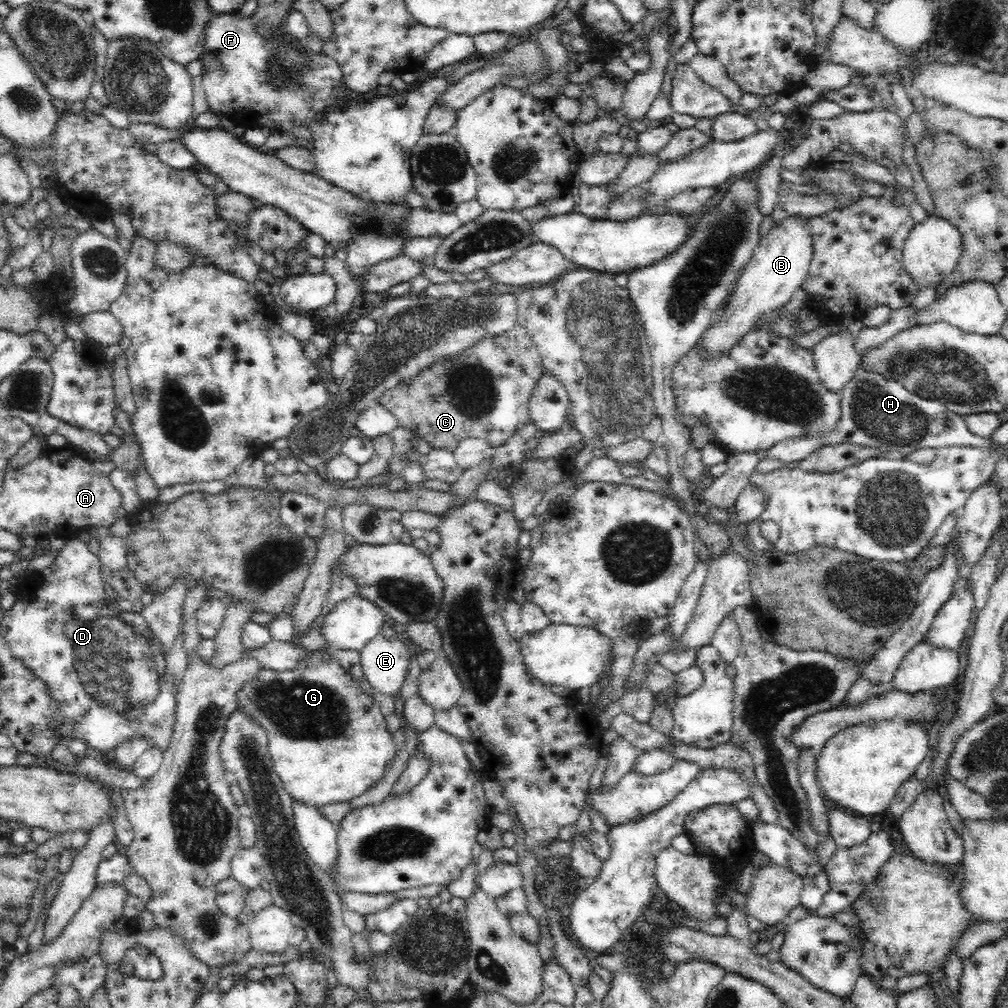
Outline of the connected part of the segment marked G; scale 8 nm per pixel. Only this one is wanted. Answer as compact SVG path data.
M310 651L310 657L312 657L310 658L310 662L306 662L306 664L302 662L294 670L276 672L270 669L264 669L262 672L259 672L259 675L255 679L243 684L243 687L237 694L237 708L242 708L242 711L246 711L250 717L254 717L256 723L266 729L269 753L275 766L274 770L280 777L283 787L290 793L293 800L307 802L312 806L323 807L330 803L349 802L350 799L364 794L370 787L373 787L384 776L384 773L390 766L392 766L397 748L392 735L388 732L385 717L379 703L374 698L362 692L362 689L358 687L358 683L354 683L350 674L328 653Z

